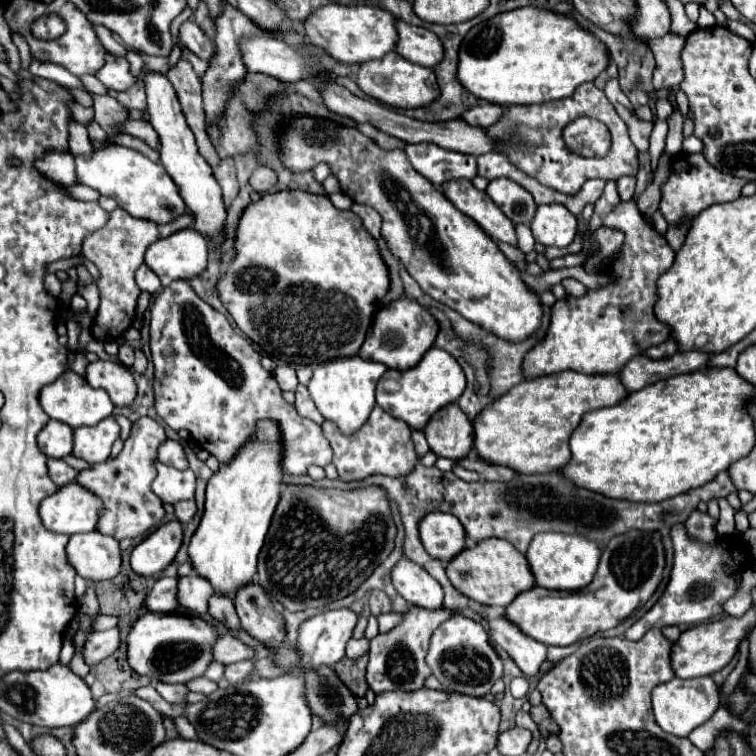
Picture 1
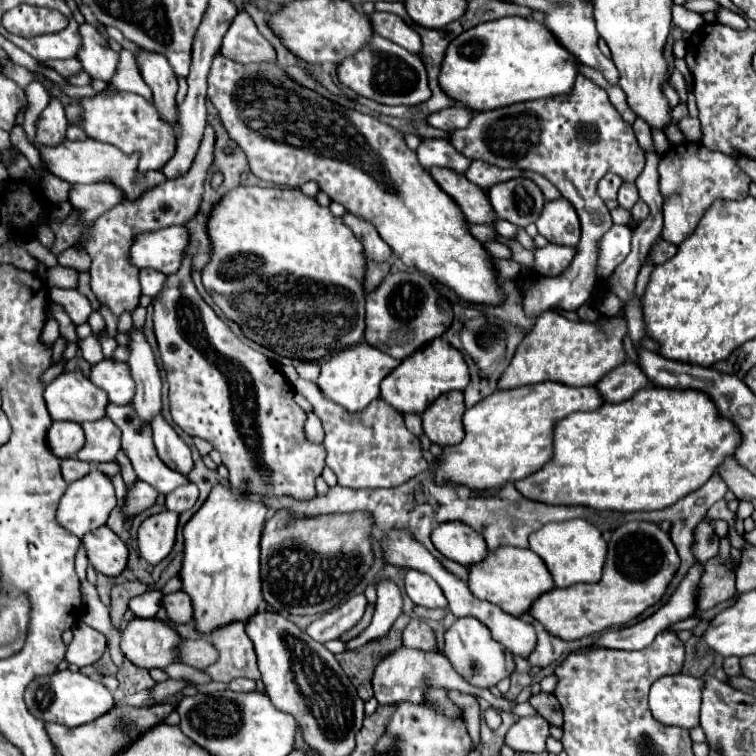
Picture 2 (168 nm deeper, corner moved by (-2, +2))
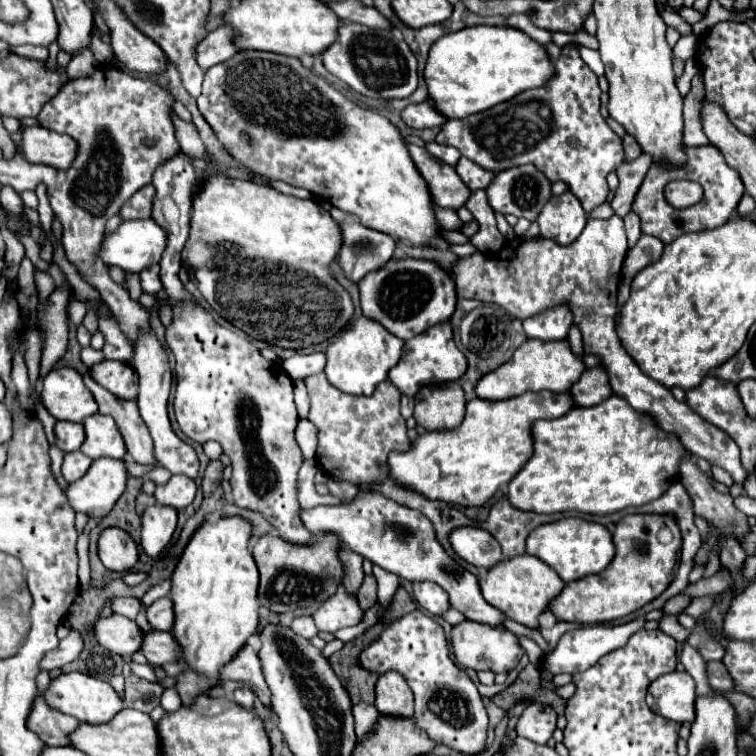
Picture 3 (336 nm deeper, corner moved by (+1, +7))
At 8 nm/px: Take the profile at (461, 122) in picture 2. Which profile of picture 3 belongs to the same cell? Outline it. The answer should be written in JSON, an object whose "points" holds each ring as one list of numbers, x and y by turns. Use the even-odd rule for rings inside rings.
{"points":[[429,101,419,103,419,105,409,105,403,113,401,113,403,121,413,127,413,129,427,129,427,127,441,127,447,117,441,115],[441,123,441,125,437,125]]}

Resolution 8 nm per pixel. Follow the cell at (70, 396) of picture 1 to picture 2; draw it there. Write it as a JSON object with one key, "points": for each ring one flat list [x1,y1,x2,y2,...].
{"points":[[62,372,44,388,46,408,52,420,94,422,104,418,108,396,82,372]]}

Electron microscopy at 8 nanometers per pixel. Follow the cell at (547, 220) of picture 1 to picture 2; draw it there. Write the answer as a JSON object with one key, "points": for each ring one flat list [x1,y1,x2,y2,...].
{"points":[[566,198,546,202,536,226,538,232,552,244,578,246,580,242,580,220]]}

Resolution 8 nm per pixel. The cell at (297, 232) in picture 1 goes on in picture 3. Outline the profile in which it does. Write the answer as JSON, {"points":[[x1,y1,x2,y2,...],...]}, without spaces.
{"points":[[215,175,205,179,195,191,191,237,183,251,183,265,205,301,223,319,253,339,283,349,303,349,335,337,353,319,355,309,351,295,331,275,331,265,337,261,341,241,339,223,317,201,289,197,261,183]]}

